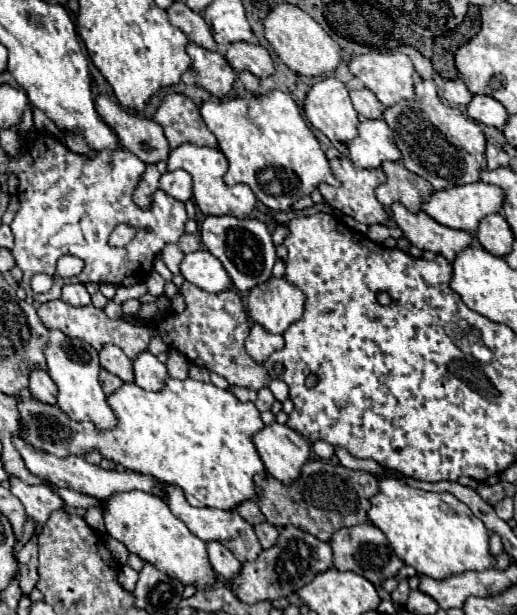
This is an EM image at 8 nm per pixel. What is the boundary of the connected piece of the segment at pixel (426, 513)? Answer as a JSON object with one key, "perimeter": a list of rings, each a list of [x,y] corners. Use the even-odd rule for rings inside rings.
{"perimeter":[[[382,478],[368,518],[386,534],[396,556],[424,576],[444,578],[468,570],[488,570],[496,564],[496,558],[490,554],[488,528],[466,504],[448,492],[424,492],[400,480]]]}

